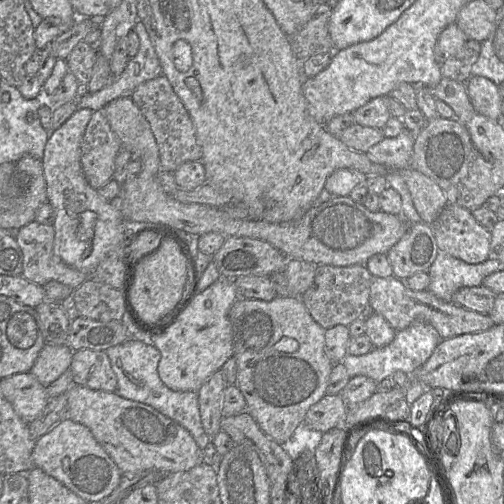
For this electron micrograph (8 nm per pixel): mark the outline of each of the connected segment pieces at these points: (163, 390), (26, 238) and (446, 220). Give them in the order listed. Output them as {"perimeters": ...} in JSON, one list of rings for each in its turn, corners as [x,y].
{"perimeters":[[[[127,340],[122,344],[106,349],[105,352],[117,377],[116,393],[123,398],[153,407],[187,429],[199,448],[205,453],[205,460],[211,460],[216,465],[218,458],[215,457],[212,440],[207,436],[201,422],[198,392],[173,391],[161,381],[158,374],[158,364],[161,359],[159,350],[140,340]]],[[[33,221],[19,229],[16,241],[23,254],[22,276],[40,286],[57,281],[76,289],[88,275],[63,263],[53,252],[53,225]]],[[[447,204],[430,225],[438,250],[467,264],[479,264],[492,256],[491,232],[463,207]]]]}

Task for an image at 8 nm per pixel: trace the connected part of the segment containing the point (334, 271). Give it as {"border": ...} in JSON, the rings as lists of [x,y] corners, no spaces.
{"border":[[[365,264],[352,266],[317,265],[312,285],[300,297],[308,312],[322,328],[349,326],[369,305],[372,274]]]}

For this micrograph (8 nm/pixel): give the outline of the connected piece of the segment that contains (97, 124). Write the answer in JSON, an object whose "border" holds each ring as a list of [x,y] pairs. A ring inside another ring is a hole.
{"border":[[[102,110],[94,111],[81,143],[81,167],[89,185],[99,190],[115,173],[115,158],[121,148]]]}

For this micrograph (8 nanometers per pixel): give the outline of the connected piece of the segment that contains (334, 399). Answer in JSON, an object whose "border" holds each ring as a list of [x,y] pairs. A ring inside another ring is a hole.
{"border":[[[325,395],[309,408],[304,423],[314,430],[325,433],[342,424],[347,411],[348,407],[340,395]]]}

